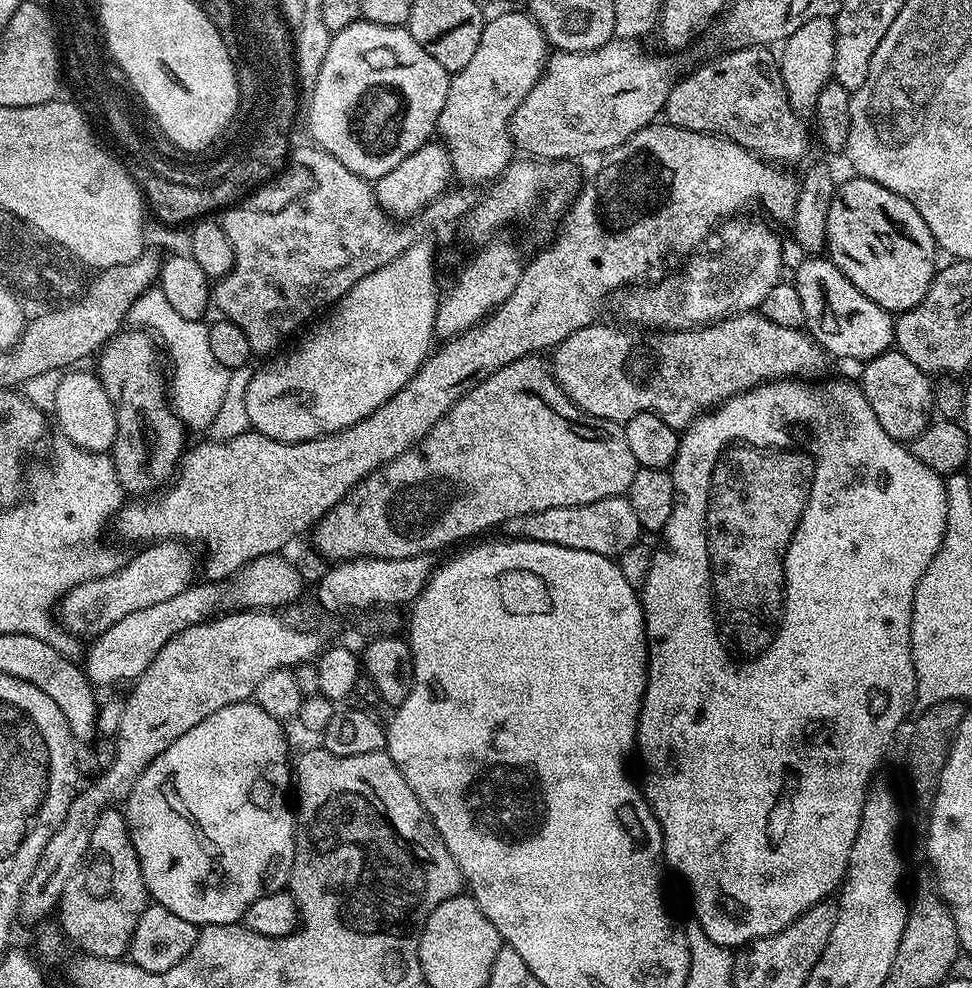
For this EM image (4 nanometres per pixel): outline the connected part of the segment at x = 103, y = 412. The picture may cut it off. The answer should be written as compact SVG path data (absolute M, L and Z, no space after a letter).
M70 370L61 375L52 396L52 411L54 410L58 426L69 443L88 452L107 453L111 451L117 430L113 404L95 373L76 371L80 370Z

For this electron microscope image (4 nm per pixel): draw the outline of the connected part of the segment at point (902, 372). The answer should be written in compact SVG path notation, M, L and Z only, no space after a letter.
M889 350L883 352L881 356L875 356L873 360L867 361L863 365L864 373L858 377L860 389L866 394L866 402L870 402L870 410L874 410L874 418L878 418L878 426L890 434L890 438L901 442L911 442L915 440L922 430L926 430L934 416L934 384L929 373L918 370L910 358L906 358L899 350Z

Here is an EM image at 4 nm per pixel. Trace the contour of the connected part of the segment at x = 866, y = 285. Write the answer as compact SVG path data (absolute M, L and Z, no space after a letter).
M851 179L841 183L832 198L826 222L827 255L870 302L878 302L893 314L910 312L926 298L936 277L936 239L906 198L873 180Z

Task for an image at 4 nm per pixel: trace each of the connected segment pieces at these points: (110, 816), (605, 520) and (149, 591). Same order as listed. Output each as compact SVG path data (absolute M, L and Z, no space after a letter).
M109 806L96 817L87 857L80 871L66 882L58 905L58 923L67 943L77 944L81 953L107 960L119 960L129 951L134 926L150 903L125 813L114 809Z
M627 495L602 498L598 502L586 502L586 506L554 506L554 510L538 510L510 518L502 525L505 537L514 540L533 540L554 546L566 546L570 550L590 550L590 554L602 554L617 558L630 550L641 539L642 529L634 506Z
M174 539L141 547L137 551L140 553L129 564L127 561L111 576L82 582L61 596L58 601L59 623L64 631L77 638L92 638L114 626L114 622L122 622L122 618L134 610L146 610L146 606L154 606L174 598L174 594L182 594L182 590L194 580L191 551L193 549L187 543Z

